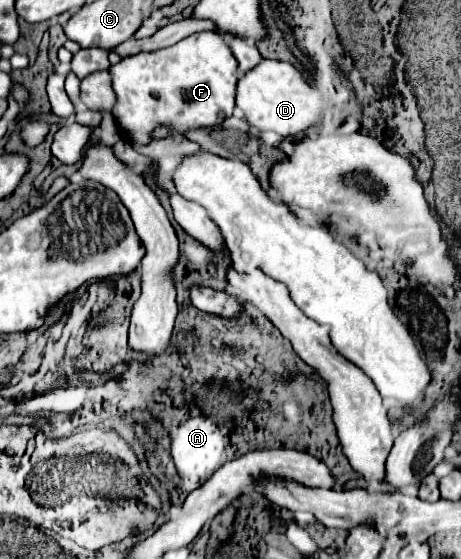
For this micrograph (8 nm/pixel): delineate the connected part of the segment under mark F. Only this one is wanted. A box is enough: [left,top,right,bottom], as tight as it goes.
[110,32,238,144]

